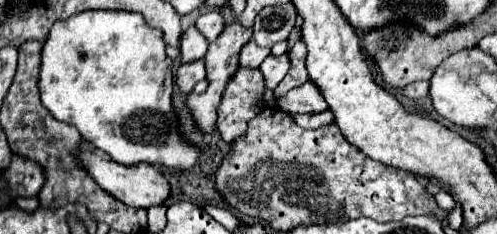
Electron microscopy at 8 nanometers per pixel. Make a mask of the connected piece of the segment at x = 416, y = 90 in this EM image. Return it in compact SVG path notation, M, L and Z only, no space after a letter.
M412 82L408 88L404 88L404 96L418 100L428 94L428 82Z

